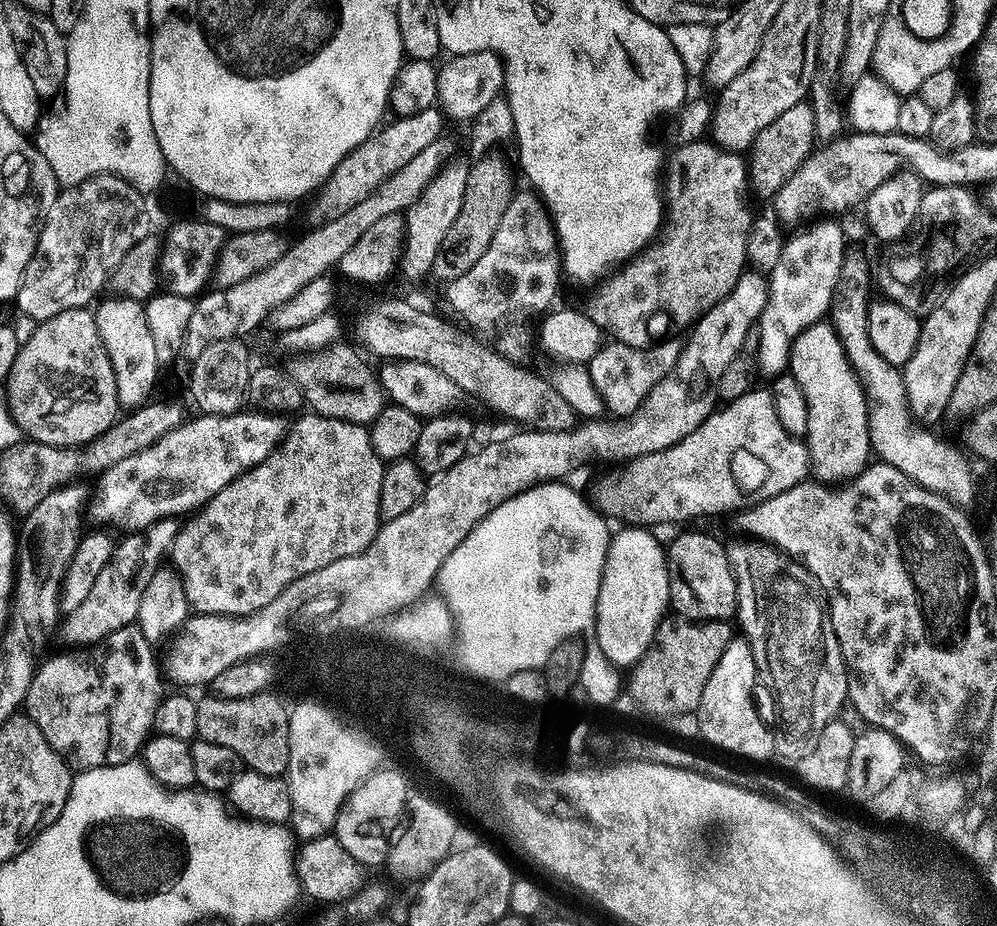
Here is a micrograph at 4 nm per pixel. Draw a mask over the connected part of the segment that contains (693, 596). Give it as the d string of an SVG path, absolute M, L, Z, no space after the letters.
M680 532L669 544L666 544L666 559L669 569L680 568L680 573L669 575L670 608L677 616L685 620L727 620L736 616L736 576L732 572L732 564L728 560L728 548L720 545L712 536L704 532Z

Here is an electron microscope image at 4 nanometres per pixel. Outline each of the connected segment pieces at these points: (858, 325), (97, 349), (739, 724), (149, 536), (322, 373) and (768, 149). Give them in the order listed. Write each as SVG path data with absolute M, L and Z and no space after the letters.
M852 254L845 255L843 270L840 272L838 292L840 298L833 301L830 310L830 322L839 336L839 341L842 342L850 366L855 370L856 377L860 379L860 385L864 388L864 396L868 400L868 438L871 451L875 455L877 452L880 455L877 457L883 463L902 470L902 474L909 476L914 483L921 484L928 492L932 492L935 496L940 496L941 499L948 501L953 508L967 510L976 500L976 480L972 477L971 466L968 465L969 457L959 447L956 449L954 445L947 444L942 437L935 436L930 429L916 424L915 418L912 417L913 405L908 399L907 390L904 389L903 371L897 365L886 362L886 358L882 358L870 342L868 334L870 295L868 296L868 260L866 257L852 256Z
M75 308L66 310L49 320L39 321L36 328L21 343L18 354L14 358L14 366L10 370L6 381L6 395L8 409L19 426L21 433L27 428L32 428L32 416L30 416L30 390L32 390L32 408L34 412L44 408L52 408L52 394L54 404L60 396L88 400L84 404L88 422L82 424L82 428L88 428L88 436L93 442L100 440L100 435L108 427L115 425L118 420L116 408L116 383L114 382L114 366L110 366L110 358L106 354L106 346L98 334L96 317L88 308Z
M733 638L728 641L722 658L714 666L714 674L708 676L706 690L702 690L702 702L698 709L700 716L700 732L716 748L724 752L733 752L736 756L749 756L752 760L764 760L772 752L772 732L764 725L760 712L756 709L756 700L752 697L752 691L756 688L756 664L757 657L752 654L752 647L747 639Z
M165 516L162 520L154 521L143 535L125 535L125 540L112 548L112 556L102 568L102 572L98 574L98 578L94 579L90 594L63 617L62 632L64 628L64 636L69 640L69 645L96 644L102 638L114 634L114 630L122 630L128 624L137 623L138 606L142 606L142 594L144 593L140 575L144 575L144 578L153 575L152 567L163 556L165 559L181 527L181 521L177 517Z
M336 344L319 351L303 359L306 361L294 368L300 389L304 391L304 404L312 407L309 409L317 416L371 426L384 409L384 388L377 375L373 371L371 373L360 361L359 354L354 349L342 345Z
M801 102L790 106L786 114L774 118L774 122L770 122L770 126L766 126L766 130L758 134L750 149L750 180L755 191L757 188L762 195L775 197L776 191L794 175L798 166L802 166L802 162L806 162L806 158L812 155L817 144L811 103Z

